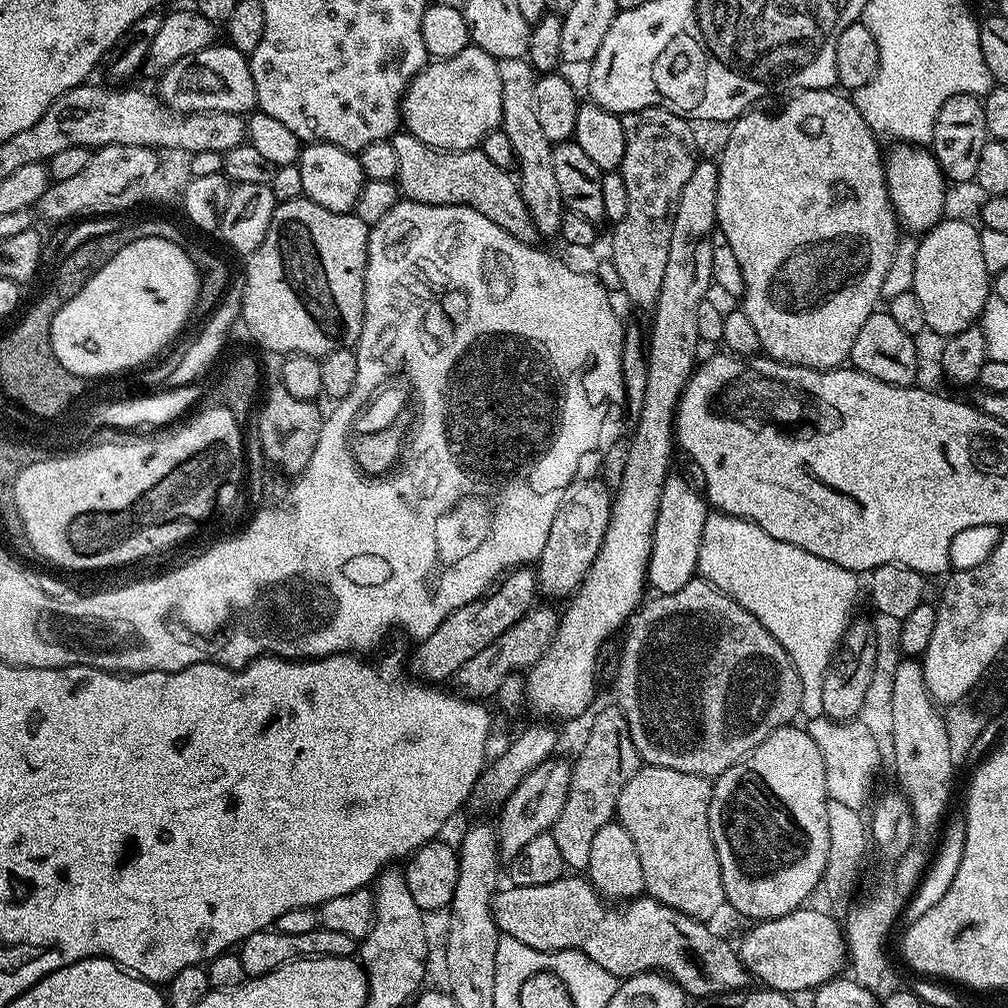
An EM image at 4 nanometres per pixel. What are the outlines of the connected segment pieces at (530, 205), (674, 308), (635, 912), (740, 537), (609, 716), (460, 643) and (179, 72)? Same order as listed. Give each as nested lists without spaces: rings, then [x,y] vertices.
[[[502,58],[497,60],[498,79],[502,81],[502,118],[500,128],[510,138],[516,155],[515,167],[518,171],[518,183],[522,202],[534,218],[534,226],[541,237],[560,235],[560,223],[566,211],[562,198],[558,194],[558,182],[554,178],[553,144],[542,134],[538,117],[534,111],[534,86],[537,71],[525,58]]]
[[[697,159],[694,174],[682,186],[682,198],[678,198],[678,210],[674,214],[674,230],[670,230],[670,254],[666,254],[666,274],[662,278],[662,290],[658,294],[656,307],[651,309],[652,332],[648,336],[648,373],[646,374],[646,394],[642,398],[642,410],[634,420],[636,429],[632,432],[632,441],[628,444],[628,453],[624,456],[624,469],[620,472],[620,485],[614,488],[612,513],[602,538],[602,546],[586,578],[567,601],[568,609],[563,609],[560,625],[542,658],[533,668],[527,669],[528,702],[527,707],[537,712],[537,717],[580,716],[592,704],[596,696],[596,663],[600,660],[600,651],[604,643],[627,625],[632,613],[639,609],[646,593],[646,573],[648,571],[649,552],[652,549],[652,535],[660,495],[666,478],[670,475],[668,463],[674,452],[674,429],[676,427],[676,405],[680,395],[688,385],[688,379],[698,367],[696,347],[702,344],[698,334],[698,306],[709,295],[708,288],[713,287],[710,258],[712,257],[712,233],[717,231],[716,203],[718,202],[719,163],[715,159]]]
[[[565,874],[560,876],[554,882],[550,882],[546,886],[518,886],[512,884],[508,888],[501,887],[496,895],[492,898],[492,917],[501,933],[505,936],[514,937],[526,946],[536,949],[539,952],[559,952],[562,949],[578,949],[586,954],[594,962],[598,962],[604,970],[608,970],[612,976],[618,980],[627,979],[630,976],[637,976],[643,972],[659,972],[673,980],[675,984],[684,991],[685,997],[703,998],[705,996],[721,996],[724,992],[742,992],[749,987],[750,977],[748,971],[744,969],[744,963],[740,961],[739,951],[735,947],[732,948],[719,936],[716,932],[708,929],[709,925],[703,920],[695,920],[686,914],[682,914],[678,910],[674,910],[670,906],[666,906],[662,902],[652,899],[647,894],[641,894],[635,898],[629,899],[627,902],[620,902],[617,908],[611,908],[609,901],[601,896],[592,886],[591,880],[580,874]]]
[[[716,510],[711,513],[704,527],[700,553],[696,563],[699,575],[708,583],[722,590],[742,610],[750,610],[766,630],[786,650],[794,670],[798,670],[798,678],[802,682],[801,713],[806,717],[822,713],[822,678],[826,674],[826,666],[832,661],[832,655],[839,648],[844,632],[854,619],[852,611],[856,608],[856,599],[862,596],[862,584],[857,573],[846,570],[826,558],[818,558],[818,554],[810,554],[798,546],[790,546],[790,542],[778,542],[762,530],[753,520],[743,520],[737,516],[726,516]]]
[[[615,706],[602,709],[593,718],[588,728],[588,737],[574,759],[566,806],[562,814],[558,814],[558,822],[554,822],[551,831],[562,854],[565,869],[587,869],[594,834],[598,834],[602,826],[613,823],[618,794],[622,794],[622,786],[626,786],[626,782],[630,782],[630,778],[634,778],[641,767],[642,761],[634,746],[634,738],[630,738],[630,726],[626,726],[622,710]]]
[[[528,566],[509,568],[482,595],[474,598],[474,602],[458,606],[458,610],[451,612],[442,622],[442,626],[438,626],[438,630],[430,634],[430,638],[415,645],[416,653],[412,656],[412,664],[410,660],[411,675],[433,686],[443,685],[443,680],[451,681],[467,660],[486,650],[486,646],[490,646],[494,638],[506,634],[506,630],[510,630],[514,622],[521,620],[537,600],[535,571]]]
[[[220,42],[198,54],[190,54],[174,66],[163,69],[158,96],[173,113],[234,112],[248,114],[256,108],[256,91],[249,57]]]

